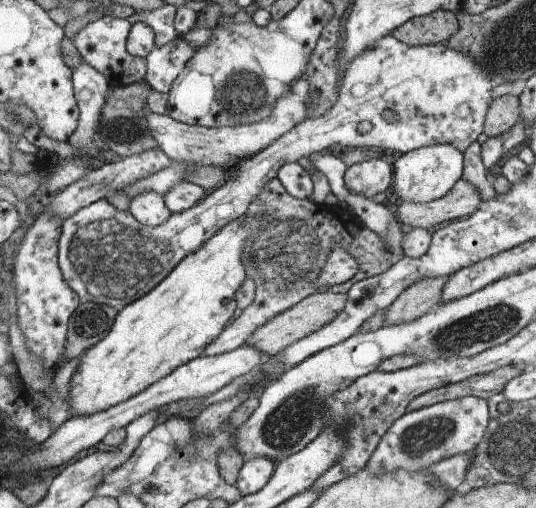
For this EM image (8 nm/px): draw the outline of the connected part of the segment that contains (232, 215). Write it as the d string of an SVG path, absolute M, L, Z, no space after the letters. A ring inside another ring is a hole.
M390 34L383 40L380 40L378 44L372 47L372 49L368 49L367 52L359 57L356 57L355 60L350 63L348 69L346 69L344 73L344 79L341 81L342 86L340 87L340 92L337 96L336 103L334 103L334 106L332 109L330 109L330 111L327 111L325 115L318 118L306 117L305 121L302 121L299 125L296 125L290 132L287 132L283 137L280 137L279 140L274 141L271 145L268 145L268 148L265 148L262 152L256 153L255 156L251 156L250 158L241 161L235 168L233 168L230 173L230 178L226 179L225 181L226 183L220 184L218 187L219 189L216 189L216 191L213 193L206 195L203 201L200 201L191 209L181 213L171 213L171 217L164 224L157 227L151 227L144 226L143 223L139 222L138 219L136 219L129 211L118 211L118 209L110 205L107 199L104 198L92 203L90 206L80 209L80 212L77 212L69 219L62 221L62 233L58 241L58 259L63 277L67 285L79 295L79 298L83 302L95 302L98 304L108 305L117 311L125 309L129 304L140 300L143 296L147 296L149 292L152 292L153 288L156 288L168 277L170 273L172 273L174 269L176 269L178 265L180 265L180 263L184 260L184 257L198 252L203 247L204 243L210 240L220 229L223 229L227 224L230 224L232 221L246 215L247 210L251 207L251 205L254 205L254 199L258 197L258 195L263 191L264 187L268 185L272 179L276 179L278 177L279 170L289 162L298 162L298 159L305 156L310 156L310 154L314 152L322 153L327 151L329 147L332 147L332 145L354 147L355 149L359 147L380 147L380 149L382 149L382 147L384 147L382 151L392 150L406 154L407 152L411 152L412 150L425 146L432 146L435 144L451 144L454 145L459 151L465 153L473 144L477 142L478 137L480 137L480 135L482 135L484 132L487 110L491 108L491 105L494 103L492 99L493 89L492 85L490 84L491 81L491 75L488 71L485 71L468 53L450 48L448 46L448 41L440 44L410 46L400 42L398 38L394 38ZM384 111L392 111L392 113L394 113L394 119L387 120L384 118ZM362 121L368 121L368 123L372 124L372 129L370 129L368 133L364 133L364 135L361 135L360 131L358 131L358 124L362 123Z

